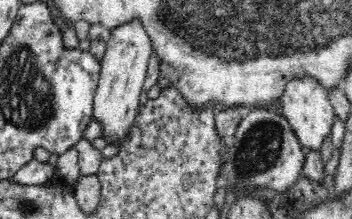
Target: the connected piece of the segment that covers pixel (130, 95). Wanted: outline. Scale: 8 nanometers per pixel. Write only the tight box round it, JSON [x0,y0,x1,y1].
[93,19,153,146]

